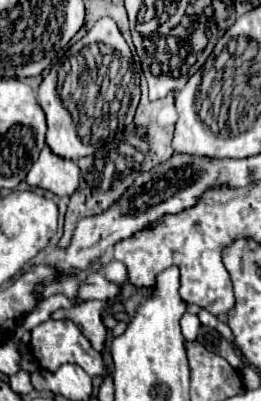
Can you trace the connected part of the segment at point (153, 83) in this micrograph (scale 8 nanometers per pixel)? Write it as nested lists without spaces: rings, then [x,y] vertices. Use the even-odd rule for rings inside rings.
[[[149,66],[147,69],[144,69],[143,72],[148,85],[150,85],[150,99],[160,99],[160,97],[164,97],[166,93],[181,90],[189,78],[188,75],[180,76],[179,78],[172,78],[164,74],[154,75]]]

